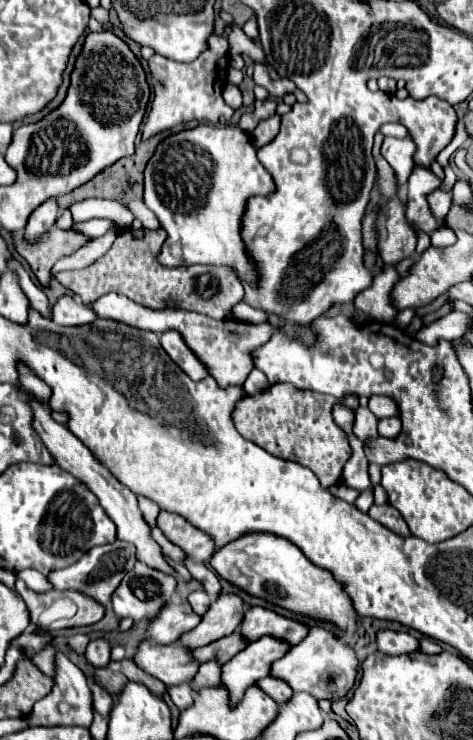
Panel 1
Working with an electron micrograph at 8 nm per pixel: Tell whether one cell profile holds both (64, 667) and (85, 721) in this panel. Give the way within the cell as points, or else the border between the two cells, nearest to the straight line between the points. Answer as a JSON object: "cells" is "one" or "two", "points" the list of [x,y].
{"cells":"one","points":[[75,679],[82,696]]}

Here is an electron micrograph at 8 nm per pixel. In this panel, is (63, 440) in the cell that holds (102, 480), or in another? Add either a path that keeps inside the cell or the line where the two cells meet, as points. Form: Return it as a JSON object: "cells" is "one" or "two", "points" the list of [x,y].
{"cells":"one","points":[[93,475]]}

